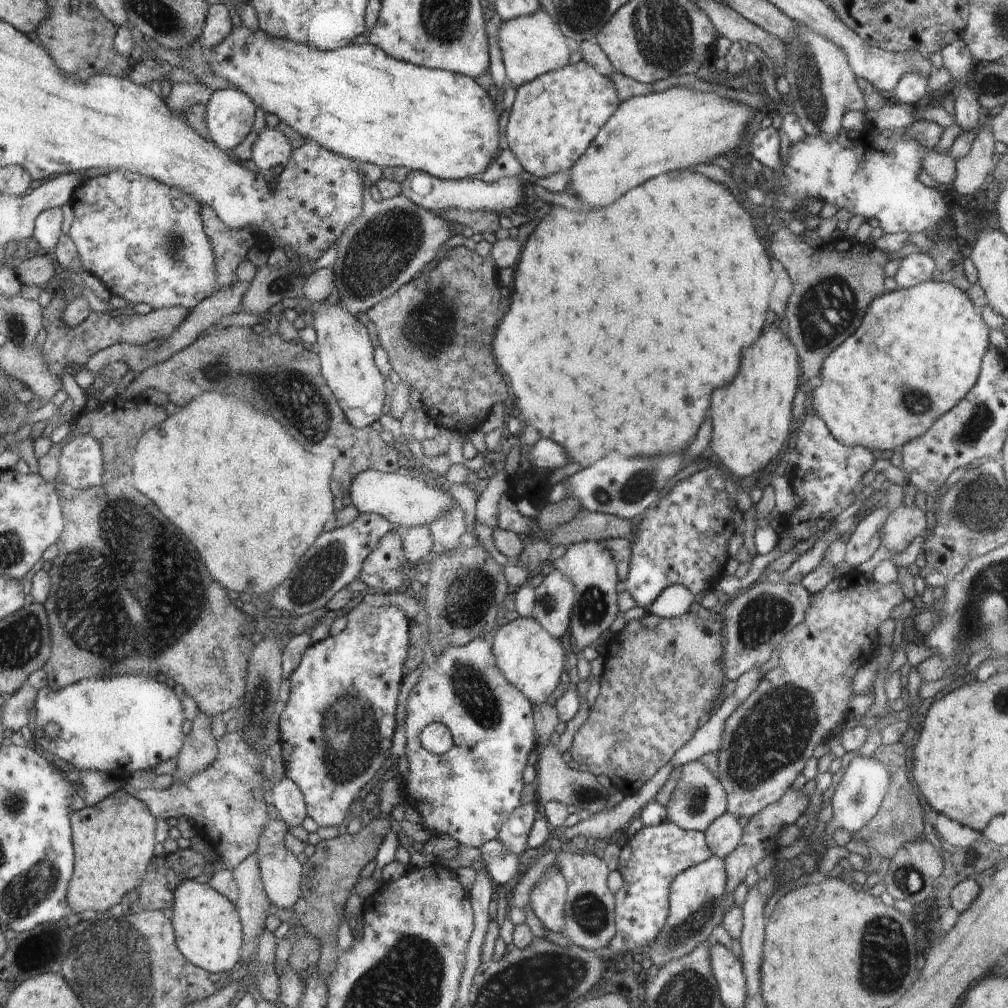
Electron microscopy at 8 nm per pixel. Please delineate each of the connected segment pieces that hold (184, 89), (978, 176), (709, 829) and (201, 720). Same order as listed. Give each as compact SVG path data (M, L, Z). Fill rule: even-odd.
M199 79L193 83L180 83L172 86L170 95L165 101L172 112L182 114L190 105L206 104L213 92Z
M984 125L977 133L971 150L956 161L955 179L949 190L956 190L964 196L974 194L984 181L991 177L995 165L992 160L995 138L991 127Z
M726 812L703 828L712 855L725 859L742 842L743 829L738 820L735 814Z
M200 711L192 720L192 729L187 734L183 750L177 756L176 783L198 774L216 760L217 744L211 731L212 720Z

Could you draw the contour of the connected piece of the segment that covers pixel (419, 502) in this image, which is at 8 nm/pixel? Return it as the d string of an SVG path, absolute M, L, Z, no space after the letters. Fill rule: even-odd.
M368 469L360 471L352 479L351 491L347 500L352 502L359 513L376 513L385 516L394 526L407 527L429 526L434 523L448 507L451 507L452 496L443 491L438 483L425 483L408 473L385 473Z

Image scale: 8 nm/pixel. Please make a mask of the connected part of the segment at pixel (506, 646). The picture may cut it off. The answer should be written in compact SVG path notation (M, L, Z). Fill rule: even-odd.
M531 616L518 617L512 622L502 621L501 628L490 639L499 669L516 688L520 689L520 692L524 693L524 696L528 697L528 700L531 700L532 704L544 702L544 698L548 698L554 692L564 672L568 654L562 639L548 634L540 626L539 621Z

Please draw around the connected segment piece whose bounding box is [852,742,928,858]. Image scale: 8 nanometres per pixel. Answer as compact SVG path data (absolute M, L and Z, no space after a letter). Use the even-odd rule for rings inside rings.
M901 742L893 745L880 745L876 748L873 759L884 765L889 772L889 785L884 800L880 803L878 812L868 824L862 827L852 837L866 839L868 841L868 851L873 848L877 850L880 857L892 858L893 854L906 842L912 842L924 837L923 828L928 816L922 816L922 806L916 795L914 786L908 780L910 770L906 764L906 747Z

